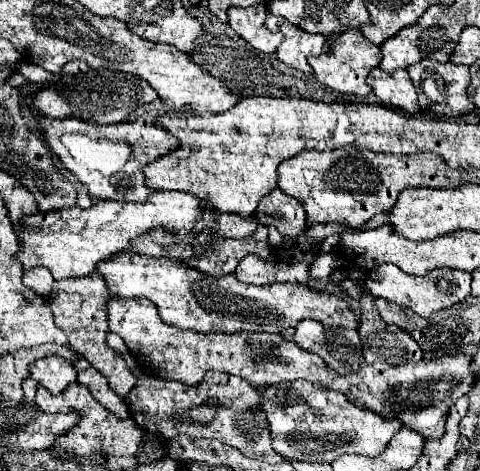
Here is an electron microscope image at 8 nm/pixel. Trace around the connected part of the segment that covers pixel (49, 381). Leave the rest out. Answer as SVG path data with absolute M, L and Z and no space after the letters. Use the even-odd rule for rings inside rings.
M45 356L41 360L35 360L35 364L29 366L29 372L31 378L43 384L51 394L63 392L63 388L77 380L75 368L63 356Z

